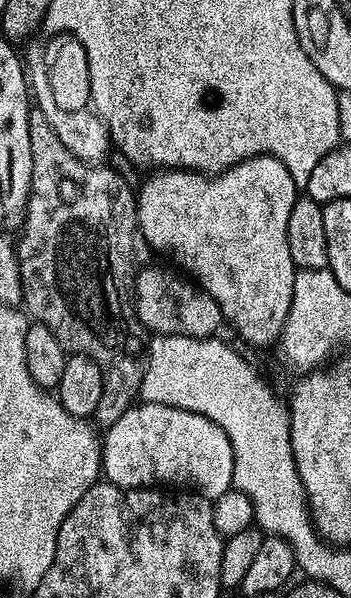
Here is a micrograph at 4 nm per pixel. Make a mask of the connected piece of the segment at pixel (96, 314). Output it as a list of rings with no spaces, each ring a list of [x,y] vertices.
[[[37,105],[31,106],[30,109],[28,136],[31,138],[32,151],[31,191],[29,197],[27,197],[24,218],[21,220],[21,222],[23,221],[22,236],[16,239],[18,264],[20,265],[20,277],[22,278],[22,303],[31,320],[48,325],[48,329],[52,329],[52,333],[56,333],[56,341],[60,341],[60,345],[67,353],[88,357],[100,369],[102,374],[100,405],[96,405],[92,419],[99,428],[105,429],[116,425],[116,421],[120,421],[122,414],[129,407],[135,406],[136,400],[142,394],[142,382],[144,381],[148,358],[148,329],[139,321],[138,310],[134,308],[134,282],[138,274],[142,272],[143,267],[151,262],[152,252],[150,246],[146,244],[146,238],[138,224],[136,191],[131,184],[124,181],[124,177],[120,177],[120,173],[116,173],[108,165],[85,163],[80,161],[78,154],[68,153],[64,141],[60,141],[60,137],[56,137],[56,129],[52,129],[52,125],[48,125],[48,117],[44,117],[44,113]]]

